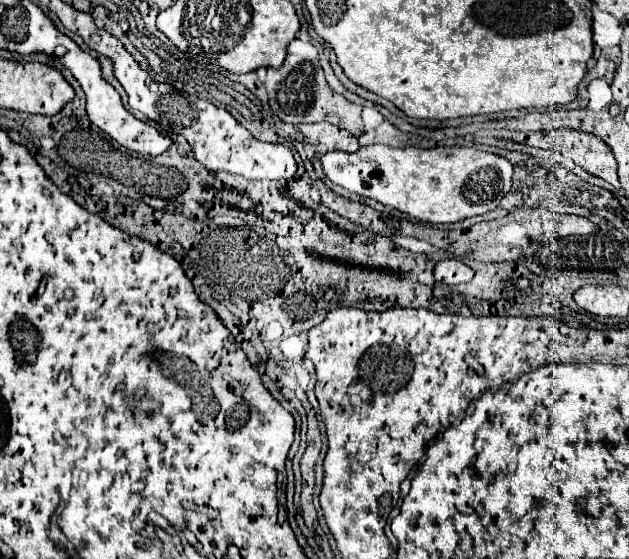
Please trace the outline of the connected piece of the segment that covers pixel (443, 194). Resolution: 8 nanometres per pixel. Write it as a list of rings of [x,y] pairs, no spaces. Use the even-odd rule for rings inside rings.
[[[361,147],[355,153],[331,151],[323,159],[325,175],[347,191],[381,201],[423,223],[457,223],[493,211],[511,189],[513,165],[475,147]]]

